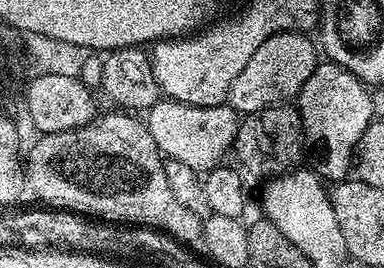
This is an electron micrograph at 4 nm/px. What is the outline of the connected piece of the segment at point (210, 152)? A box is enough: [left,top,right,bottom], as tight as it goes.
[146,98,240,174]

